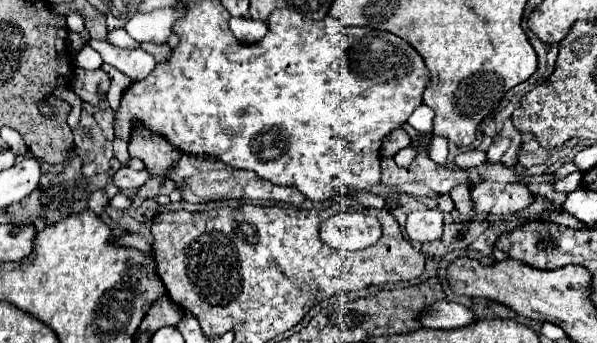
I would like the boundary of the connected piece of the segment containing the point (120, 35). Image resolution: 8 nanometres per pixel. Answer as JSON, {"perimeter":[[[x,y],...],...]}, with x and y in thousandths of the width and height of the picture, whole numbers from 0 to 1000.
{"perimeter":[[[208,82],[184,93],[184,111],[181,111],[181,117],[184,117],[188,128],[201,134],[201,140],[218,140],[218,146],[224,146],[224,140],[231,140],[231,134],[235,134],[228,117],[221,117],[221,111],[211,99],[211,87],[208,87]]]}

